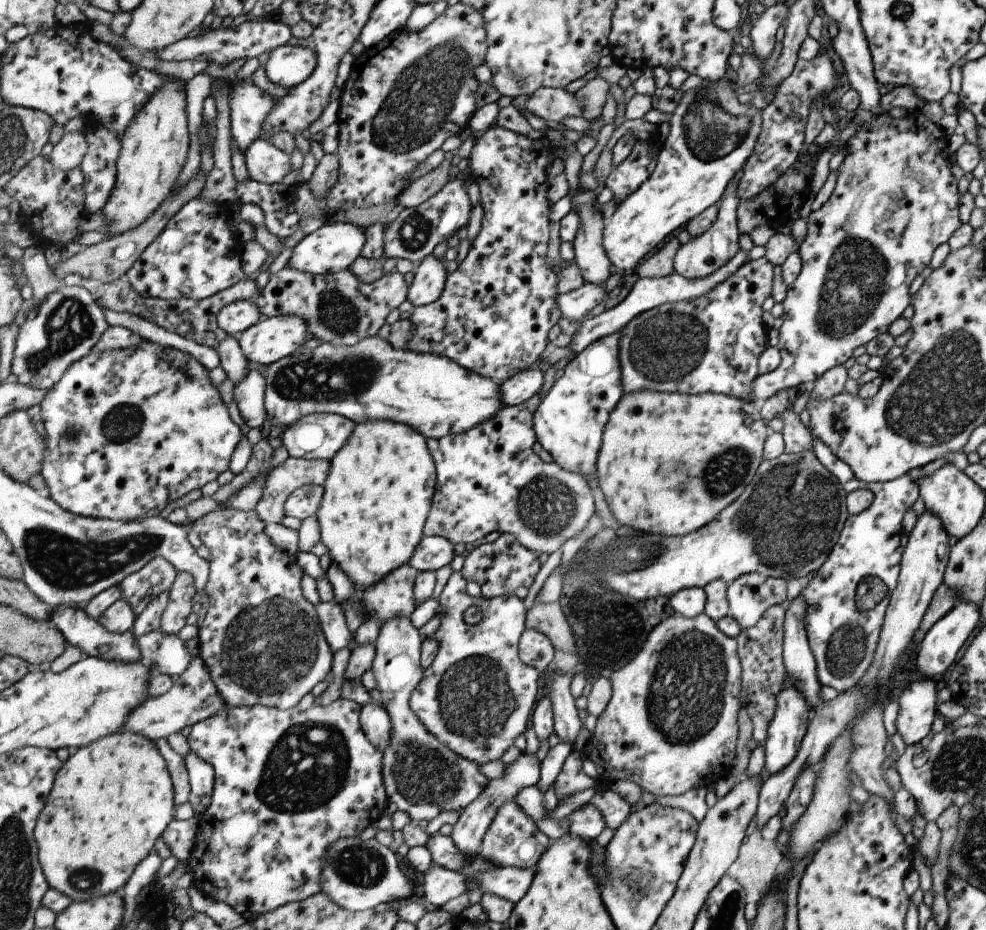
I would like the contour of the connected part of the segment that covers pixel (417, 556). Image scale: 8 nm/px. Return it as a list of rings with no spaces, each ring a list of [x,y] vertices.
[[[425,536],[409,563],[420,573],[436,572],[448,569],[455,555],[455,545],[448,538]]]

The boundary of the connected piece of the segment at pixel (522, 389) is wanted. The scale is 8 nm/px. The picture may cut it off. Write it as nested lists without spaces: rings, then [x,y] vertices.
[[[535,366],[500,382],[504,406],[520,405],[535,396],[545,384],[545,366]]]

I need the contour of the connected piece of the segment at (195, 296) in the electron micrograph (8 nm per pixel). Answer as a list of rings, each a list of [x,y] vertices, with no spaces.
[[[199,196],[184,204],[128,272],[133,288],[146,297],[203,300],[239,284],[246,276],[243,262],[245,242],[233,230],[233,219],[234,211],[230,203],[212,203]]]

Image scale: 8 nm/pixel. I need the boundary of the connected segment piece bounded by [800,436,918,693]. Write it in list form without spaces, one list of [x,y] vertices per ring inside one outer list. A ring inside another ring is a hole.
[[[813,436],[812,453],[821,466],[839,481],[846,493],[860,488],[873,493],[873,500],[865,510],[856,515],[847,515],[825,562],[800,590],[806,602],[803,622],[808,647],[816,664],[818,683],[842,693],[855,685],[872,663],[884,621],[884,610],[897,584],[903,552],[899,538],[904,533],[904,512],[918,497],[918,486],[908,474],[889,482],[867,485],[855,478],[851,469]]]

